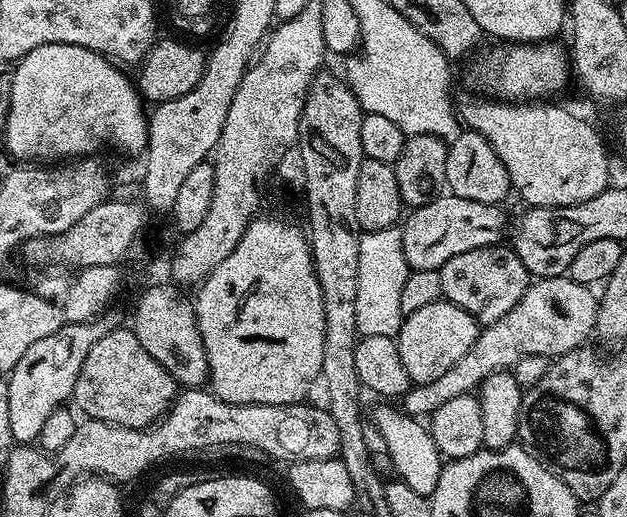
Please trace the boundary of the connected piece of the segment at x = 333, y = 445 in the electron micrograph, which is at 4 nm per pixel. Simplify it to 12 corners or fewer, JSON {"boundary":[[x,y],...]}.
{"boundary":[[185,389],[148,429],[91,418],[56,452],[124,485],[160,459],[254,447],[288,465],[334,458],[324,406],[228,403]]}

